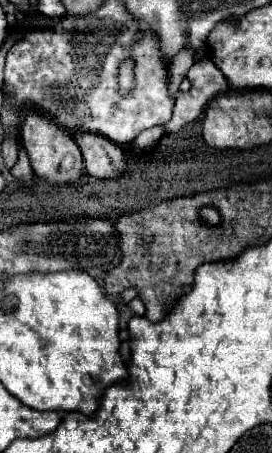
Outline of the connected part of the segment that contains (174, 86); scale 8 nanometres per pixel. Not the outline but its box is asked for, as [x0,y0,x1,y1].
[170,47,194,95]

